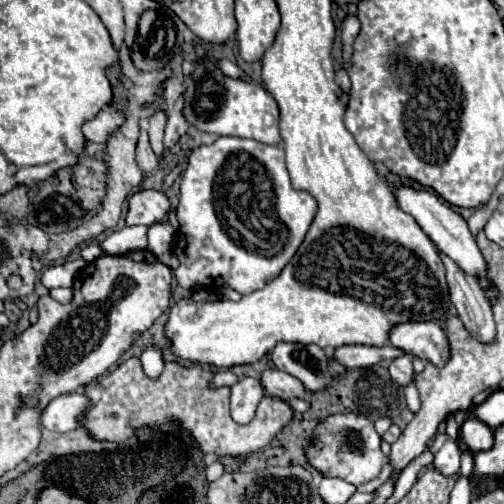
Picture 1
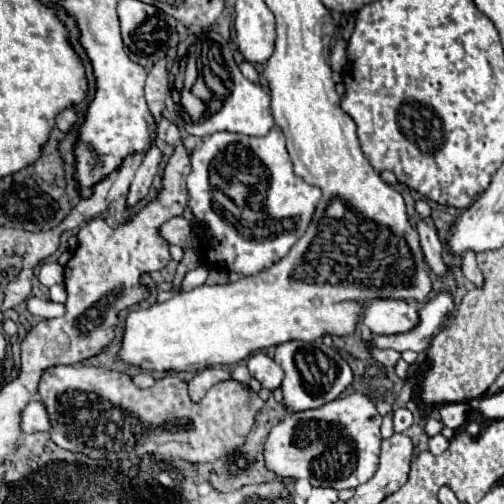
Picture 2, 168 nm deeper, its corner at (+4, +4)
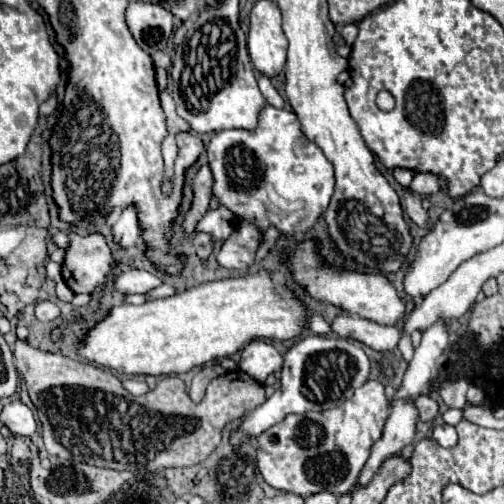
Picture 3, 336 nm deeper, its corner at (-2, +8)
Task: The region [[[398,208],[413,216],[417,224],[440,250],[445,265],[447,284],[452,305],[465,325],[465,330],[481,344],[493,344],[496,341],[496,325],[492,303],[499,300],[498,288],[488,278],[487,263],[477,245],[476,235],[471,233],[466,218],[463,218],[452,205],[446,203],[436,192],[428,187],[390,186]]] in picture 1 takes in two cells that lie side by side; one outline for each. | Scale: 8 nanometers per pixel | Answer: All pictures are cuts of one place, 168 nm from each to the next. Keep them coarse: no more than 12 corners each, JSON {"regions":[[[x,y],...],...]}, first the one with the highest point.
{"regions":[[[390,187],[440,253],[499,300],[466,218],[434,190]],[[451,258],[445,265],[452,305],[481,344],[496,341],[492,305]]]}

